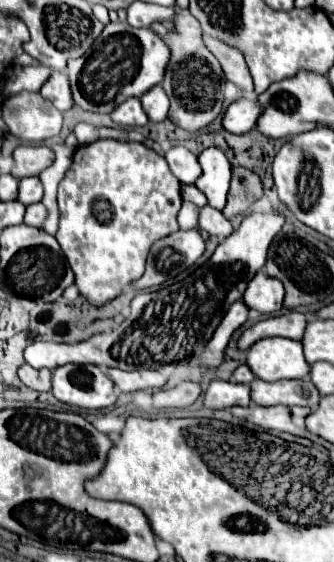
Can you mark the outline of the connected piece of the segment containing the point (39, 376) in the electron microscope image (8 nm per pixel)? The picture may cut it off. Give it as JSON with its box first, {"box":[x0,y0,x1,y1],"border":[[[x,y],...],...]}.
{"box":[18,363,52,391],"border":[[[24,363],[18,369],[18,377],[26,387],[30,387],[34,391],[50,391],[52,389],[52,371],[50,369],[34,369],[28,363]]]}

